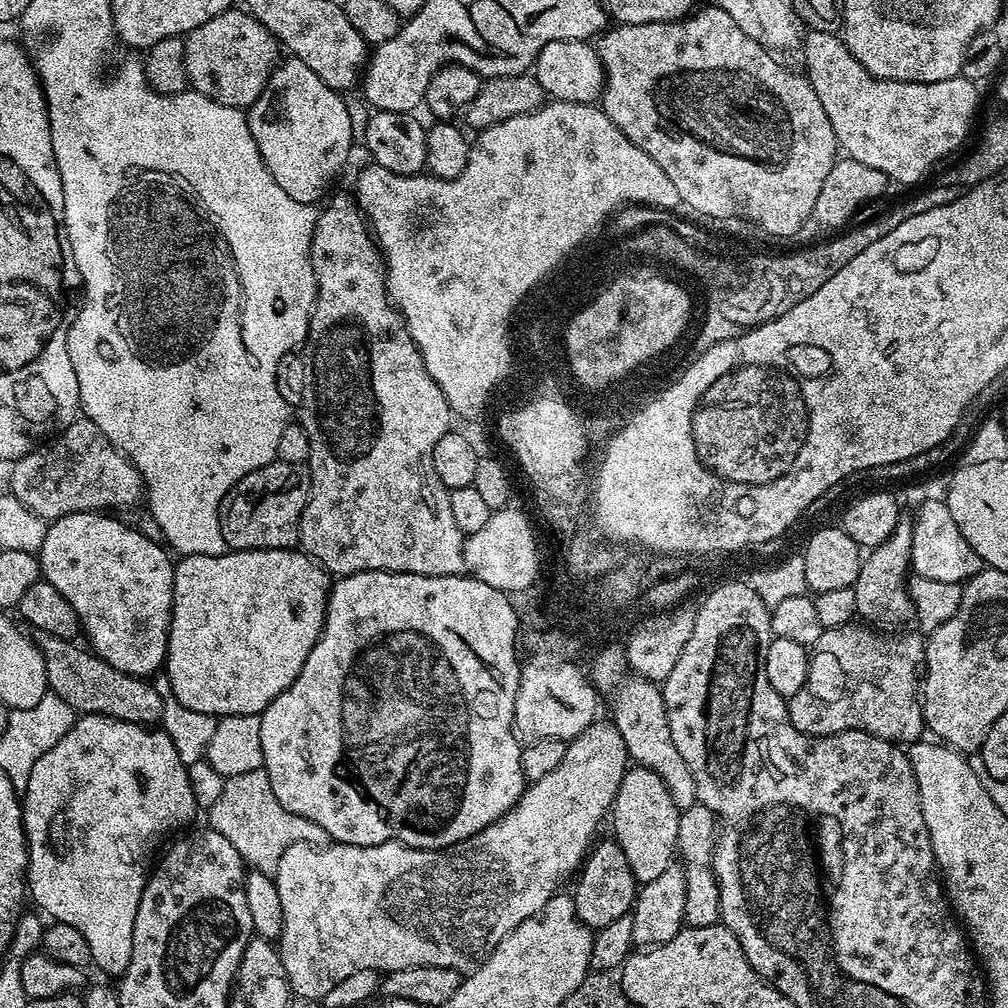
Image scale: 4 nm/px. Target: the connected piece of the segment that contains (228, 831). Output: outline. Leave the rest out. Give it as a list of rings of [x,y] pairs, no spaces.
[[[263,767],[227,777],[211,803],[207,827],[222,834],[222,838],[227,838],[243,860],[255,871],[265,872],[267,876],[275,877],[278,862],[290,846],[312,844],[315,848],[326,848],[330,843],[322,826],[286,810],[286,806],[274,798],[270,778],[264,773]]]

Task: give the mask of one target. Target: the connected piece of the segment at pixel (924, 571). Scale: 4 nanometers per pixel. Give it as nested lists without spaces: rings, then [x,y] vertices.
[[[943,499],[928,500],[920,509],[917,510],[916,516],[911,517],[912,522],[912,562],[911,571],[922,578],[930,578],[939,582],[958,583],[963,585],[971,576],[978,574],[982,567],[980,555],[977,554],[962,538],[962,530],[958,530],[958,522],[950,514],[947,503]]]

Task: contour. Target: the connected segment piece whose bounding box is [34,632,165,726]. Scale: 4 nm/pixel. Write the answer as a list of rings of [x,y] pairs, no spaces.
[[[36,632],[34,639],[46,666],[49,693],[62,698],[62,702],[66,702],[77,714],[109,716],[145,726],[161,723],[165,697],[160,696],[158,689],[151,688],[147,679],[110,666],[95,652],[87,647],[79,648],[72,640],[60,640],[48,632]]]

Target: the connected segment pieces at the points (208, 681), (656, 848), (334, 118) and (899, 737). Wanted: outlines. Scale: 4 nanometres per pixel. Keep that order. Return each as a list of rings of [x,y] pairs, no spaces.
[[[259,548],[258,550],[225,550],[221,556],[180,556],[175,561],[172,573],[172,621],[168,627],[168,659],[166,673],[172,687],[170,696],[182,707],[201,711],[217,718],[222,716],[259,716],[282,690],[286,690],[298,678],[310,650],[320,639],[324,630],[324,613],[328,610],[330,576],[311,556],[291,548]]]
[[[629,767],[620,783],[620,793],[610,809],[610,821],[616,845],[626,854],[626,862],[630,862],[630,870],[641,885],[646,885],[662,870],[666,870],[674,862],[677,855],[678,818],[681,809],[674,806],[662,778],[648,768]]]
[[[284,58],[277,63],[260,97],[247,108],[250,134],[258,154],[262,154],[262,162],[274,182],[278,182],[294,202],[315,205],[316,200],[322,199],[354,150],[345,101],[337,89],[326,86],[326,82],[318,78],[306,62]]]
[[[853,622],[837,628],[826,628],[820,635],[808,662],[806,682],[802,690],[798,690],[798,694],[787,701],[788,717],[798,731],[811,736],[829,736],[858,730],[890,740],[897,746],[907,746],[919,741],[923,737],[920,735],[925,735],[922,688],[918,683],[918,673],[925,663],[925,637],[908,632],[895,640],[892,636],[879,636],[876,632],[879,631]]]

